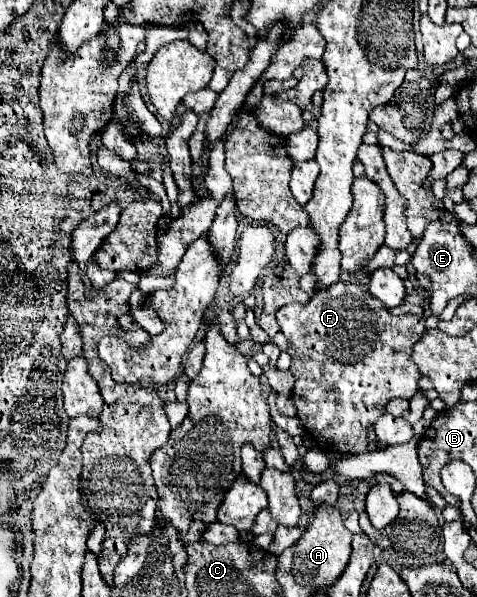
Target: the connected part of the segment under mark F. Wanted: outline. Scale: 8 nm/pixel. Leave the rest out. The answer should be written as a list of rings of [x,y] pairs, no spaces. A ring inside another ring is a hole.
[[[335,282],[319,290],[307,304],[287,304],[277,312],[289,342],[295,376],[293,402],[305,432],[327,454],[367,452],[367,430],[383,414],[391,398],[411,400],[421,372],[413,362],[413,344],[425,334],[425,318],[391,316],[361,284]]]

